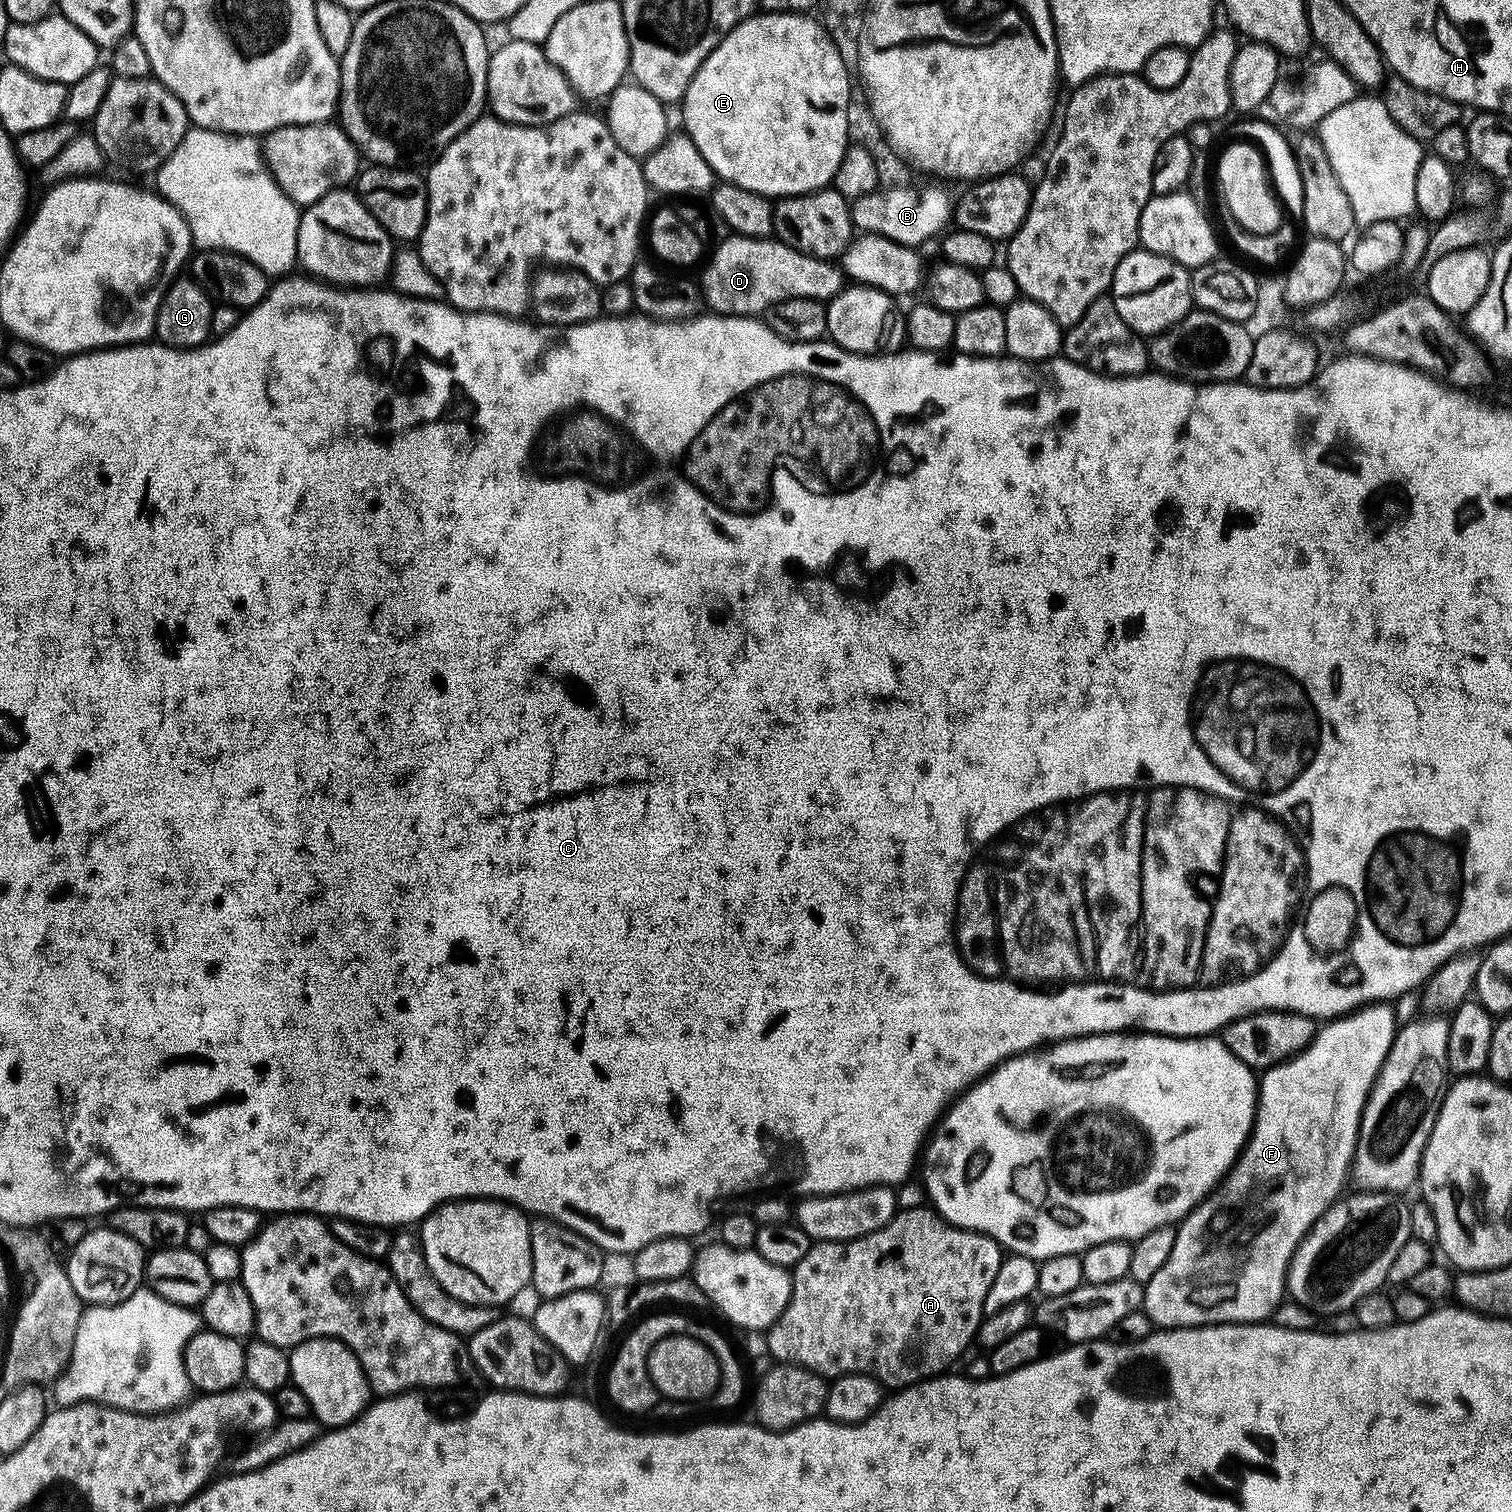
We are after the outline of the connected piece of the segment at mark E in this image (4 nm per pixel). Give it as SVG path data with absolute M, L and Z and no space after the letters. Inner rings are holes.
M761 11L755 16L747 17L732 27L720 40L718 45L700 63L690 86L686 90L682 107L684 107L683 131L692 139L694 146L706 158L713 173L721 181L737 184L746 190L754 190L758 194L769 198L783 198L785 196L802 196L805 192L824 190L836 179L836 171L844 157L844 151L849 146L847 134L847 102L850 99L850 83L846 74L846 67L842 64L842 54L834 46L830 34L825 30L819 19L811 20L808 14L799 12L765 12Z

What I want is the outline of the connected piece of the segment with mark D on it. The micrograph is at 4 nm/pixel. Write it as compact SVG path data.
M729 235L729 240L724 240L716 248L716 253L712 256L712 261L708 264L708 269L704 272L704 280L702 279L702 291L707 307L713 313L721 316L746 316L749 318L759 317L761 314L768 311L772 305L782 302L786 298L814 298L815 300L823 300L825 302L837 296L846 287L846 277L839 267L835 268L835 263L832 260L820 260L817 256L807 256L805 252L800 252L797 248L790 247L789 244L780 243L779 239L769 238L766 240L752 240L748 236Z

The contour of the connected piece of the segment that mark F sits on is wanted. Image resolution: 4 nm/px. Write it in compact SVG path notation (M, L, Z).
M1384 1002L1361 1006L1339 1018L1329 1019L1325 1024L1328 1025L1325 1028L1323 1025L1302 1051L1289 1059L1281 1060L1278 1064L1273 1064L1270 1068L1263 1069L1258 1080L1256 1116L1252 1120L1252 1130L1248 1134L1248 1141L1236 1158L1236 1163L1229 1168L1224 1179L1183 1220L1179 1221L1174 1238L1174 1250L1170 1250L1170 1258L1166 1258L1162 1270L1158 1270L1158 1274L1154 1274L1154 1278L1150 1278L1150 1282L1144 1285L1142 1308L1152 1319L1153 1325L1167 1330L1199 1328L1205 1324L1254 1324L1267 1321L1285 1299L1288 1265L1292 1263L1296 1247L1312 1225L1320 1219L1322 1213L1336 1203L1341 1195L1340 1187L1343 1186L1344 1179L1349 1179L1352 1158L1356 1155L1356 1137L1360 1134L1360 1116L1364 1113L1364 1103L1368 1101L1368 1093L1372 1090L1376 1075L1380 1073L1380 1067L1384 1065L1384 1059L1392 1051L1392 1039L1396 1037L1398 1031L1393 1009Z

